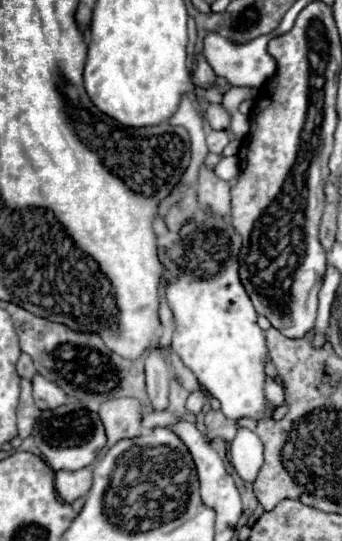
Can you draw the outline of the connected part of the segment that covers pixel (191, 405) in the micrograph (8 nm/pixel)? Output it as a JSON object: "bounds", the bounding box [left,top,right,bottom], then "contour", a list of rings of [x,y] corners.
{"bounds":[186,390,204,414],"contour":[[[196,390],[196,392],[192,392],[190,396],[188,396],[188,400],[186,400],[186,410],[190,412],[190,414],[198,414],[200,410],[202,410],[202,406],[204,406],[204,392],[202,390]]]}

